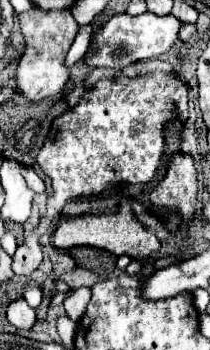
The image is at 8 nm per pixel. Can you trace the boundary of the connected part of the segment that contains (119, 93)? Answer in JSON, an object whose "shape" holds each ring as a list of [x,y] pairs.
{"shape":[[[97,68],[87,78],[87,92],[81,102],[71,108],[67,114],[55,118],[51,124],[51,134],[37,154],[37,164],[51,178],[51,192],[47,196],[47,214],[59,216],[63,204],[71,198],[87,198],[93,194],[101,194],[109,188],[119,188],[123,182],[129,184],[147,184],[153,180],[161,156],[165,152],[163,140],[163,124],[175,118],[173,108],[179,108],[181,122],[187,120],[187,88],[175,76],[155,72],[147,76],[127,78],[117,70]]]}

